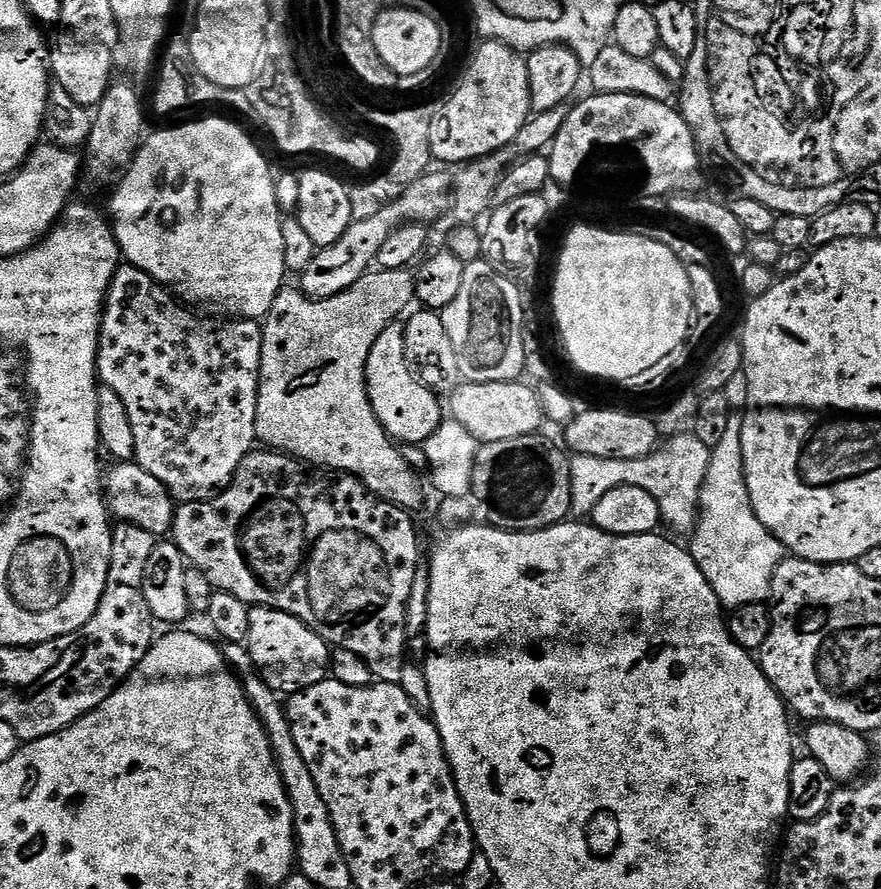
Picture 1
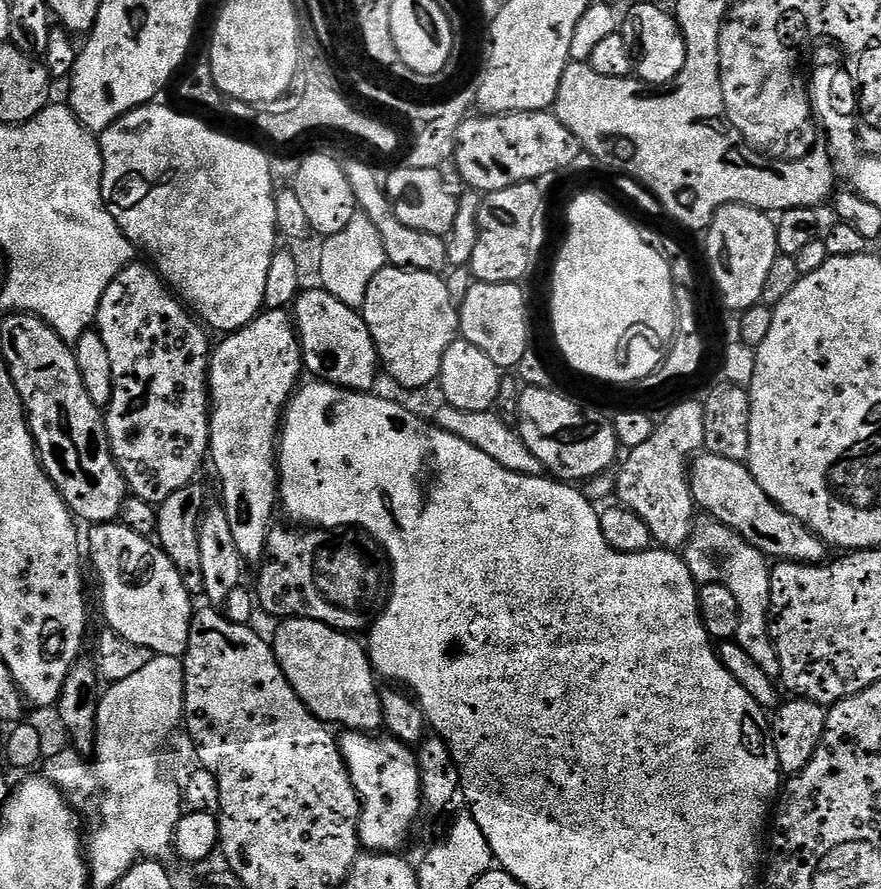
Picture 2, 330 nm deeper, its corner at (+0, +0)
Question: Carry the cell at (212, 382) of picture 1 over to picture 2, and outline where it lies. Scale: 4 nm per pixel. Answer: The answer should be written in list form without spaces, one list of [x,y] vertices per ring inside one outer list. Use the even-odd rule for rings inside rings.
[[[127,264],[118,274],[118,278],[114,278],[110,286],[106,286],[106,294],[102,294],[94,328],[100,333],[102,342],[110,353],[112,400],[106,409],[104,425],[108,431],[112,456],[120,465],[120,473],[124,475],[124,482],[128,485],[131,495],[158,506],[166,498],[170,498],[170,494],[193,483],[200,467],[209,459],[210,343],[208,344],[207,336],[209,333],[197,323],[193,313],[173,295],[156,268],[145,264]]]

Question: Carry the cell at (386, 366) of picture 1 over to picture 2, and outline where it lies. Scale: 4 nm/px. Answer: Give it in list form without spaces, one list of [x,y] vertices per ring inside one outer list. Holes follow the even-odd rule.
[[[385,266],[378,270],[378,274],[375,274],[373,280],[369,284],[369,288],[365,292],[365,300],[362,307],[362,315],[366,326],[370,326],[370,334],[374,338],[376,343],[376,354],[379,363],[388,371],[388,376],[396,384],[401,384],[404,388],[428,388],[437,383],[440,378],[440,371],[442,370],[442,358],[446,354],[446,350],[452,343],[454,343],[460,336],[460,314],[458,311],[457,301],[452,301],[452,292],[448,289],[448,284],[444,281],[443,275],[435,272],[419,272],[418,270],[410,270],[409,268],[394,268],[391,266]]]

